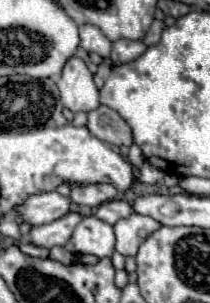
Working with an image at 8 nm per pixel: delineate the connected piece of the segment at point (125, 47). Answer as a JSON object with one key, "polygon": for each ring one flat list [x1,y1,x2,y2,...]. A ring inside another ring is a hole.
{"polygon":[[121,38,121,40,113,42,113,50,111,50,109,60,113,64,125,64,125,62,135,60,139,54,143,54,145,48,147,46,141,40,125,40,125,38]]}

